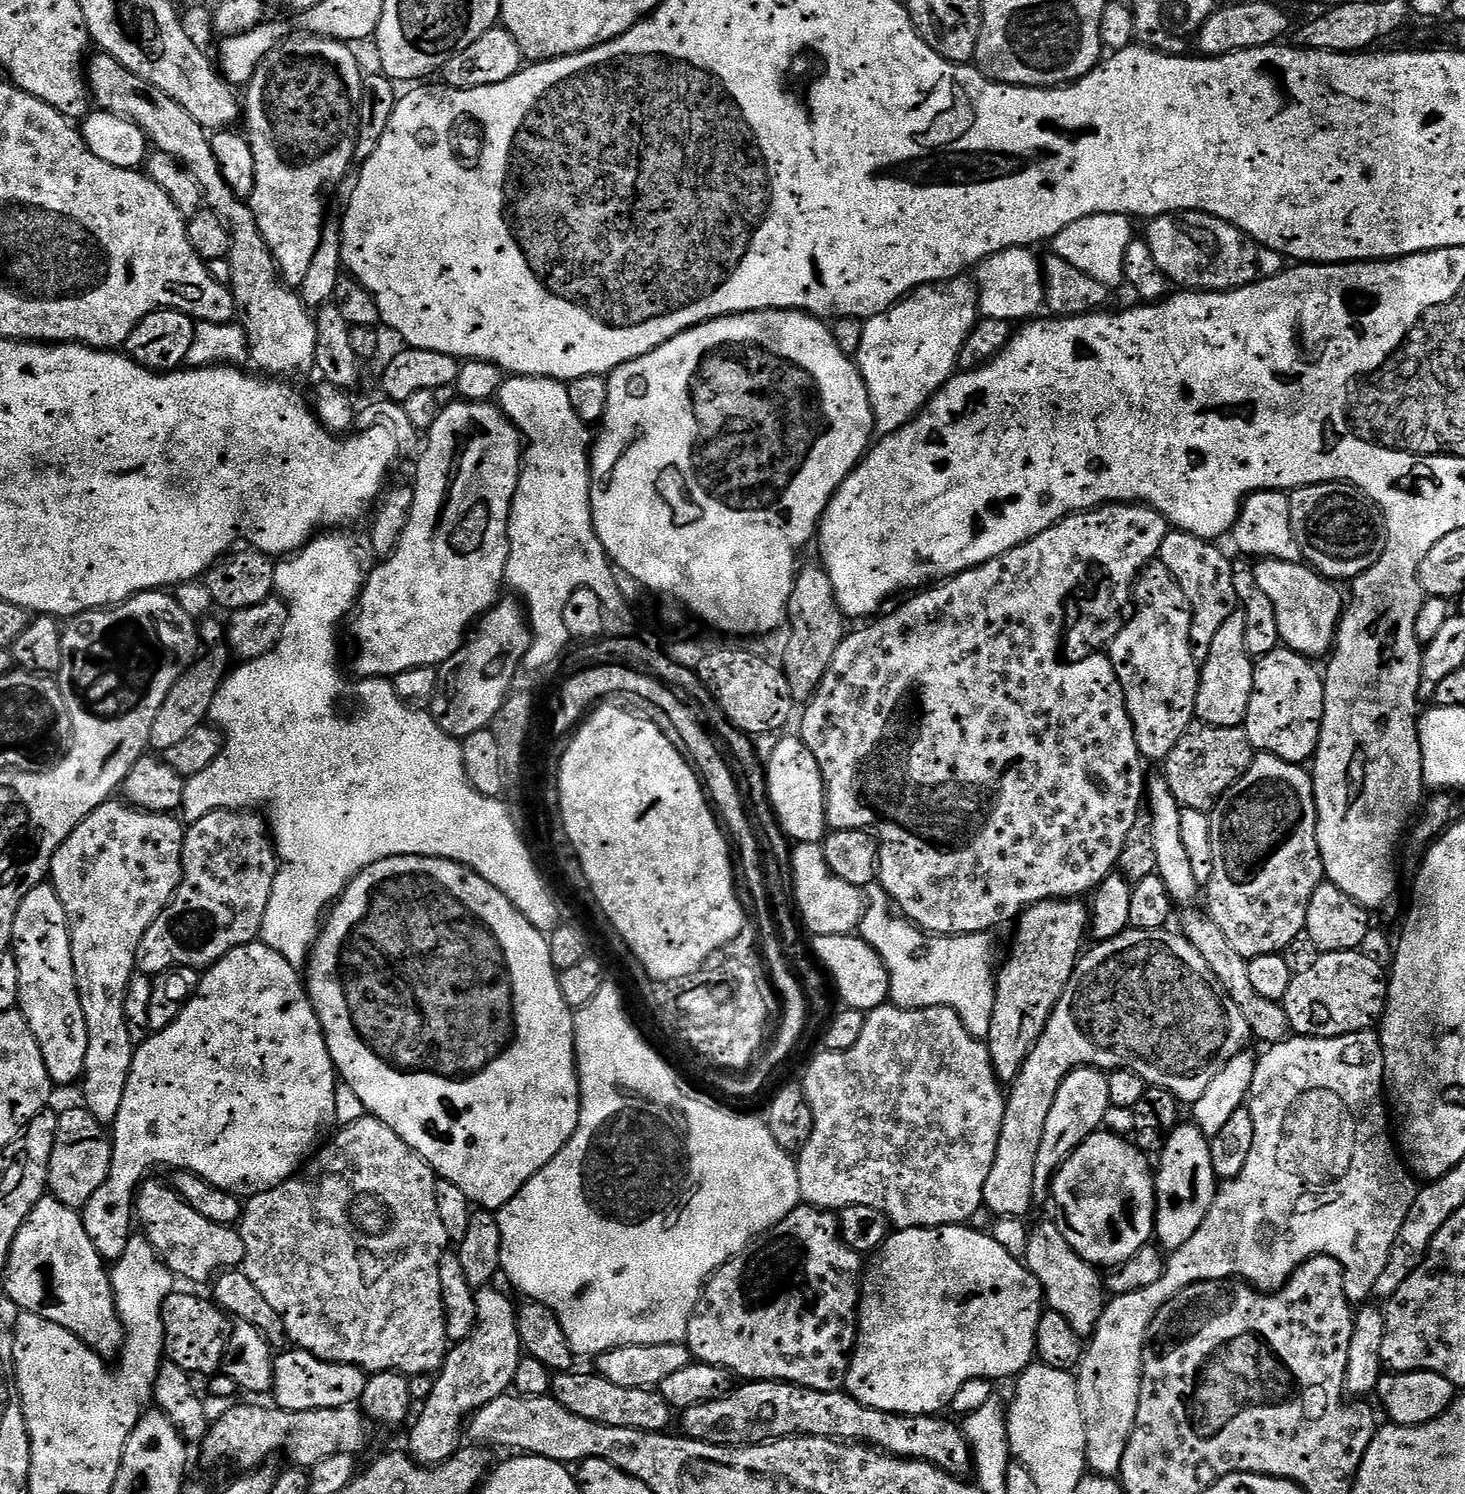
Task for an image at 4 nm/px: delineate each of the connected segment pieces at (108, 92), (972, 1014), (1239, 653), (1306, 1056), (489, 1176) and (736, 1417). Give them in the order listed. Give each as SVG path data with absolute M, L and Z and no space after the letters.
M97 55L86 64L86 87L95 107L138 125L150 138L151 147L157 153L172 157L195 180L207 211L227 224L228 235L232 237L226 257L232 275L230 291L239 323L248 335L251 363L256 363L261 373L272 378L292 378L288 376L304 376L308 371L312 372L316 367L313 313L281 280L251 207L236 196L226 178L222 178L209 133L162 90L148 84L112 56Z
M871 889L859 935L876 951L888 971L888 995L897 1008L952 1008L976 1039L987 1041L996 997L992 944L983 932L969 936L934 936L894 911L884 889Z
M1237 610L1222 622L1210 654L1200 669L1200 685L1196 699L1196 720L1215 728L1238 728L1246 718L1250 706L1250 694L1254 686L1254 658L1246 650L1246 618L1243 611Z
M1372 1030L1334 1038L1293 1035L1282 1041L1281 1044L1271 1045L1265 1052L1268 1053L1257 1059L1254 1082L1250 1086L1246 1101L1246 1107L1250 1110L1250 1118L1254 1118L1254 1147L1250 1149L1250 1158L1246 1158L1246 1166L1242 1166L1242 1174L1238 1174L1238 1178L1233 1180L1223 1181L1217 1187L1214 1202L1210 1206L1202 1226L1198 1226L1198 1234L1194 1234L1194 1238L1190 1238L1190 1242L1186 1242L1186 1246L1182 1246L1177 1252L1171 1253L1167 1257L1162 1278L1158 1278L1158 1282L1154 1282L1154 1286L1146 1286L1142 1290L1134 1290L1130 1294L1112 1296L1105 1303L1102 1318L1087 1341L1084 1356L1080 1360L1076 1385L1080 1395L1082 1418L1086 1422L1086 1464L1095 1475L1112 1478L1119 1473L1122 1454L1126 1454L1128 1439L1134 1430L1134 1418L1138 1414L1140 1383L1144 1377L1144 1346L1148 1342L1148 1331L1158 1310L1162 1310L1165 1302L1171 1300L1173 1296L1177 1296L1183 1288L1207 1280L1239 1278L1255 1286L1259 1291L1279 1292L1287 1284L1288 1279L1296 1273L1297 1268L1314 1256L1332 1256L1343 1266L1346 1294L1349 1300L1359 1302L1375 1293L1378 1278L1382 1274L1382 1270L1386 1270L1386 1262L1390 1258L1394 1238L1398 1238L1398 1230L1402 1230L1402 1222L1406 1222L1406 1214L1410 1214L1410 1206L1414 1206L1414 1198L1418 1191L1418 1184L1415 1184L1417 1181L1414 1179L1409 1165L1402 1159L1394 1136L1388 1133L1388 1108L1384 1105L1384 1096L1386 1097L1384 1055L1379 1035Z
M395 856L394 858L382 858L378 862L366 866L344 887L344 893L332 905L323 921L320 935L317 936L316 944L312 947L312 955L306 961L306 987L314 1010L318 1014L318 1022L324 1031L330 1058L334 1062L339 1079L348 1084L350 1090L354 1090L354 1094L358 1094L358 1102L362 1102L365 1113L373 1116L375 1120L380 1120L386 1126L390 1126L390 1130L394 1130L394 1134L398 1134L398 1138L402 1138L402 1142L406 1142L406 1146L410 1146L432 1167L432 1171L439 1179L454 1182L454 1186L458 1186L458 1190L462 1190L462 1194L466 1194L466 1198L471 1200L477 1209L499 1210L504 1208L522 1190L522 1186L526 1182L530 1182L530 1178L534 1178L534 1174L538 1174L538 1170L542 1170L542 1166L549 1164L563 1150L566 1142L570 1142L580 1117L580 1073L576 1066L576 1018L573 1009L569 1008L567 1002L562 998L560 978L555 966L550 962L547 935L541 929L535 928L511 904L506 898L506 894L502 894L490 882L486 882L486 878L479 876L474 869L453 860L443 860L437 856Z
M775 1380L744 1382L733 1387L722 1398L712 1402L702 1402L698 1406L683 1409L678 1416L679 1431L689 1440L725 1446L747 1446L766 1444L770 1440L785 1440L787 1436L821 1436L827 1440L859 1442L871 1446L887 1455L906 1460L925 1460L935 1464L951 1476L967 1477L973 1471L972 1454L967 1439L961 1432L959 1423L951 1424L943 1420L943 1415L935 1416L897 1416L894 1412L883 1412L862 1406L847 1391L823 1392L810 1390L797 1384L785 1384Z

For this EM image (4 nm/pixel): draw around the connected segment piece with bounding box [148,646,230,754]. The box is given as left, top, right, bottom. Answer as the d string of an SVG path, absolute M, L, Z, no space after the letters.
M224 646L214 649L213 652L207 652L205 651L185 672L184 677L173 686L166 702L162 702L162 710L158 710L158 718L154 718L148 742L157 753L163 754L166 750L170 750L170 746L182 742L182 738L186 738L190 730L194 730L209 719L208 711L214 702L214 694L230 671L230 663L228 664L230 652Z

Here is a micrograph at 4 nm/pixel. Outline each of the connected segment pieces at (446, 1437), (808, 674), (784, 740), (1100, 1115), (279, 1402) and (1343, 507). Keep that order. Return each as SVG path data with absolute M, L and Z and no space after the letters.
M496 1286L475 1289L476 1294L476 1321L474 1328L466 1339L451 1345L450 1351L444 1357L444 1364L440 1371L435 1373L436 1381L430 1398L422 1401L424 1408L416 1421L411 1421L412 1429L408 1432L406 1451L418 1464L425 1464L433 1468L435 1464L446 1462L462 1447L462 1437L466 1432L466 1421L486 1402L494 1402L494 1398L505 1395L512 1388L514 1373L518 1371L518 1362L522 1355L514 1303L504 1292L499 1292Z
M813 562L799 569L796 573L794 590L790 590L788 603L787 627L792 627L788 636L788 645L784 648L782 667L790 682L792 699L796 702L807 702L818 690L830 662L834 662L834 653L845 638L846 617L836 604L834 582L830 582L830 574L824 565Z
M788 734L779 737L774 752L766 761L768 797L789 841L796 844L820 844L829 831L822 770L818 770L818 762L814 754L799 735L785 735Z
M1076 1068L1066 1074L1062 1086L1058 1086L1058 1094L1054 1094L1054 1106L1050 1106L1046 1127L1042 1130L1042 1142L1038 1142L1038 1158L1034 1158L1034 1197L1049 1195L1056 1171L1086 1138L1104 1128L1103 1119L1111 1106L1110 1082L1101 1069Z
M293 1347L274 1359L271 1399L275 1407L283 1412L305 1412L306 1410L334 1410L356 1404L366 1390L369 1373L358 1366L326 1362L306 1350Z
M1347 482L1311 484L1289 495L1290 526L1298 538L1301 557L1322 576L1345 582L1362 575L1390 548L1390 529L1375 502Z

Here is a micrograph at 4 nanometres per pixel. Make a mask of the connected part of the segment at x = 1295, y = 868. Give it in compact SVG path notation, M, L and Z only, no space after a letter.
M1268 752L1253 755L1252 764L1246 770L1246 774L1242 774L1242 778L1238 778L1238 782L1234 782L1234 786L1230 786L1221 794L1220 799L1216 801L1216 805L1212 808L1208 821L1210 822L1210 843L1214 845L1214 874L1210 874L1210 882L1206 885L1206 892L1208 892L1206 911L1208 917L1216 923L1218 930L1222 930L1222 934L1226 934L1230 946L1234 946L1234 950L1238 950L1238 954L1242 954L1242 958L1250 961L1263 956L1287 953L1287 948L1299 936L1301 939L1305 935L1306 910L1310 906L1310 898L1314 898L1314 890L1318 890L1318 886L1325 883L1326 880L1322 858L1318 850L1316 795L1314 794L1309 769L1299 764L1286 762L1282 758L1270 755Z

